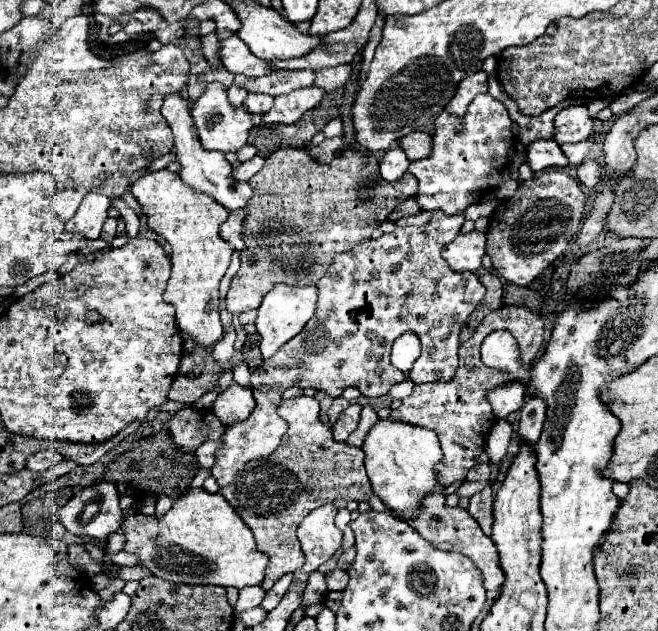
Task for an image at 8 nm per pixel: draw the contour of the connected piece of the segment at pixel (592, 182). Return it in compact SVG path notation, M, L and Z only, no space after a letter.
M595 160L583 162L583 164L579 164L579 168L577 168L577 180L583 182L587 188L595 188L595 186L601 182L603 176L605 176L605 170L603 170L603 166L597 164Z

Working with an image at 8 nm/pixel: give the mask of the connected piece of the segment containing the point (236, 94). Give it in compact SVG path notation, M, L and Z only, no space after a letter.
M231 86L227 90L227 94L229 94L229 102L231 102L233 108L241 108L243 102L245 102L245 98L247 98L247 92L241 90L241 88L237 88L237 86Z

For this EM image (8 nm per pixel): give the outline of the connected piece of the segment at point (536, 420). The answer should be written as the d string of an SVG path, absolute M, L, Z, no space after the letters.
M531 396L525 406L521 408L521 420L519 420L519 436L521 440L535 444L539 440L543 422L547 414L547 404L539 396Z

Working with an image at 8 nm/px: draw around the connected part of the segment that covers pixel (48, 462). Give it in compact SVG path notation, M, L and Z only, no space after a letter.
M43 450L43 452L29 456L27 468L33 472L45 472L45 470L53 468L55 464L59 464L61 460L63 460L63 456L57 450Z

